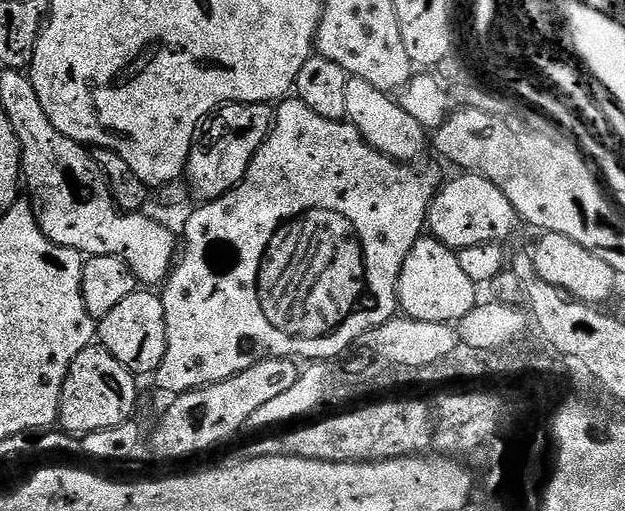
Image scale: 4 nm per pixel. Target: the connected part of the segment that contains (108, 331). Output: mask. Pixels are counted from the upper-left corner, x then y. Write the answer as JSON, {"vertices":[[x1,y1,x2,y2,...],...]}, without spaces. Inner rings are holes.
{"vertices":[[138,290,123,298,123,302,119,302,119,306,115,306,107,318,99,321,99,343,115,354,115,358,119,358,119,362,123,362,123,366,127,366,130,372,156,373,167,350,165,307,160,295,153,290]]}

